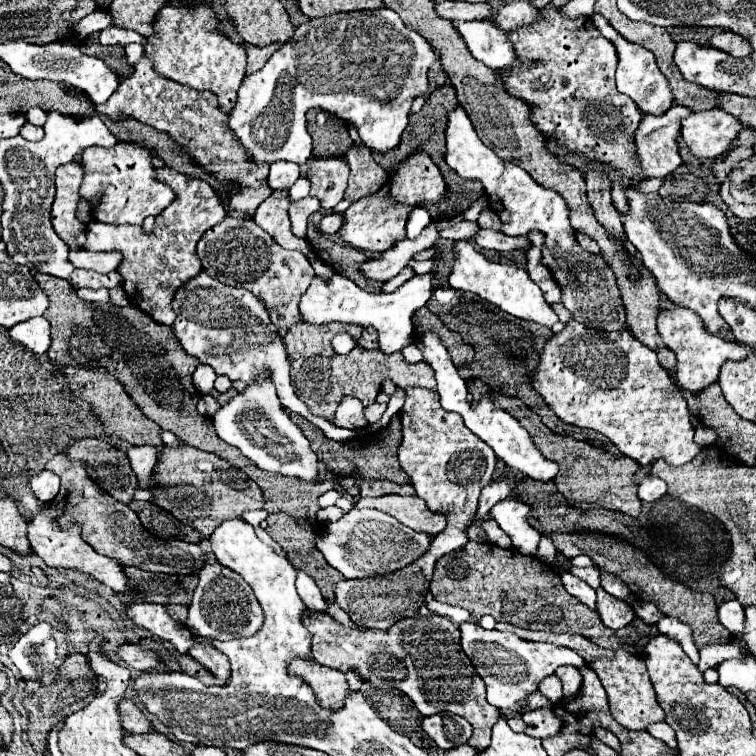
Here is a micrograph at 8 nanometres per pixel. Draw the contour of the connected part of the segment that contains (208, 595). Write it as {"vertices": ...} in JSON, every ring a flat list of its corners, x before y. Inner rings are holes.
{"vertices":[[214,561,214,563,204,563,204,567,198,571,198,577,200,581,190,605,190,619,186,621,186,627,192,633,196,631,196,635,202,635,202,637,230,641,238,637,250,637,262,627,264,623,262,607,252,587,246,585,242,575]]}

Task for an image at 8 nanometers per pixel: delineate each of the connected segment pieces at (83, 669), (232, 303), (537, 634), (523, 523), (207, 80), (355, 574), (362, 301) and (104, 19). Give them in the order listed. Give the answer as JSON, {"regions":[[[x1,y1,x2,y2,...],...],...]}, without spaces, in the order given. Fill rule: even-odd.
{"regions":[[[72,653,64,659,62,663,62,671,58,681,52,687,40,687,36,693,32,693,30,697,24,699,24,707,28,711,30,723,28,723,28,735,30,735,30,743,34,745,34,749,42,755,46,751,46,735,48,731,54,727,54,723,58,723,60,719,64,719,66,715,86,707,96,695,98,695,98,679,88,679,88,671,90,671,90,663,88,657,82,653]],[[202,271,198,277,190,279,190,283,182,287,182,291,178,291,178,295,174,297,174,311,178,313,178,319,172,325,176,339,182,343,188,355,198,357,200,361,200,365,192,375,192,381,202,395,212,391,216,373,228,375,232,381,244,381,246,385,252,385,258,375,264,375,276,385,278,399,286,409,308,417,330,439,350,441,358,435,358,431,354,429,336,427,330,421,322,421,320,417,312,415,304,403,300,403,300,399,296,397,290,385,288,349,282,337,278,335,278,327,270,323,270,315,266,307,254,293,246,291,244,287,228,287]],[[496,623,496,629,498,631,512,631,516,633,518,637,522,639,530,639,530,641,548,641,548,643,554,643,554,645,564,645,564,647,570,647,574,651,578,651,588,665,592,665,592,669,596,671,596,675,600,677,606,693,608,693,608,703,610,703,610,711,614,713,614,719,626,727,626,729,646,729,648,725,652,723,658,723,658,721,664,721,666,719,666,713,662,711,662,707,658,705,656,701,656,695,654,695,654,689,652,689,652,681,648,677,648,671,646,671,646,665,642,659,630,655,628,651,610,651,610,649,602,649,598,647,596,643,592,643,590,639,582,637,582,635,570,635,570,633,550,633,550,631,530,631,530,629,520,629,520,627,514,627,514,625,508,625,508,623]],[[508,497,498,501,490,510,490,515,498,521,502,531,510,535,514,547,524,555,534,555,542,533,530,523,532,507,520,499]],[[208,3,198,7,164,5,156,17,156,33,148,39,150,45,144,45,144,55,152,59,154,69,162,77,192,89,208,89,216,93,222,111,230,113,246,75,246,49,242,43,230,41,218,25,220,19]],[[352,509,342,519,330,523,324,533,316,535,316,547,346,579,376,577,402,569,422,557,430,543,432,537,428,533,414,531,378,509]],[[428,271,424,275,414,275,392,293,368,293,360,289,348,277,334,273,332,279,328,281,322,277,316,277,310,283,308,291,302,295,302,301,300,301,300,313,302,313,302,321,314,323,314,325,340,321,340,323,374,327,380,335,380,351,394,353,414,341,412,339,412,329,414,329,412,313,426,305,426,301,432,295,432,285,434,285,434,271]],[[96,9,94,13,86,15,86,17,76,25,74,33,76,33,78,39,84,39,86,35,98,33,98,31,102,31,102,29,106,29,106,27,112,27,112,25,114,25,114,19,110,17,110,13,106,13,106,9]]]}

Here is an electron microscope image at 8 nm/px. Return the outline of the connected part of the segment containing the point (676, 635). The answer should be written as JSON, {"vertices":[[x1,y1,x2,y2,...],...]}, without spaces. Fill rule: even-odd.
{"vertices":[[663,616,656,625,658,625,660,633,664,633,670,639,680,643,680,647,692,659,692,663,698,663,698,649,692,641,692,630,688,625,682,623,679,619,668,616]]}

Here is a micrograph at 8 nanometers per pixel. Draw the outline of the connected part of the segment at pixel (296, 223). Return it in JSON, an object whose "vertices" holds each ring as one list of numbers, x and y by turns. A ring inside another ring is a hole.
{"vertices":[[314,197,298,199,290,205,290,219,292,219,292,231,296,237,304,237,307,233,308,217,312,213,320,211,320,203]]}

